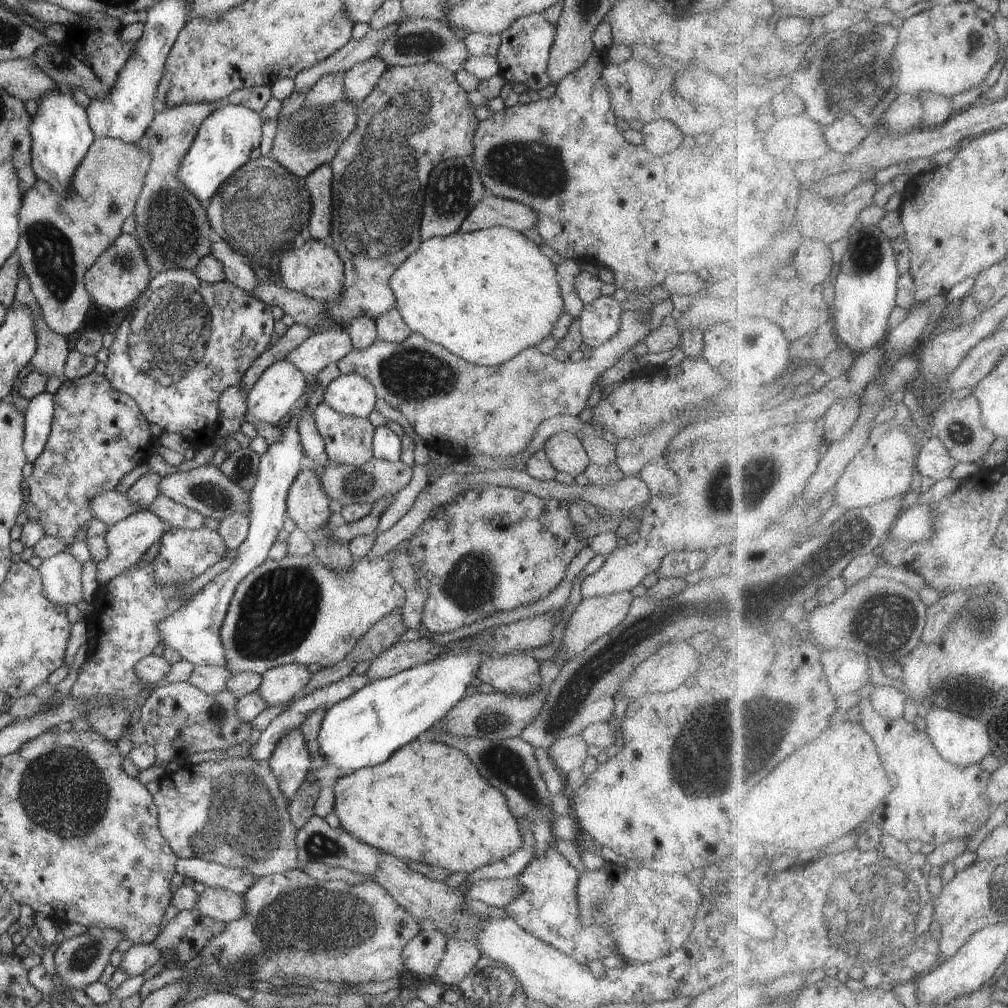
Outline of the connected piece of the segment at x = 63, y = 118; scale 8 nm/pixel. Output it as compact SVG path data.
M58 86L36 100L38 110L31 116L29 124L31 165L37 179L45 180L61 195L69 195L75 168L86 156L96 136L90 128L86 109L76 102L73 90Z

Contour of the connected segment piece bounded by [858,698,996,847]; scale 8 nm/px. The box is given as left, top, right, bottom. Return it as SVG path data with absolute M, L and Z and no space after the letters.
M870 698L858 706L866 730L874 737L894 790L878 806L874 818L884 834L901 841L920 840L936 847L964 837L972 837L988 822L995 805L987 798L990 771L982 764L965 767L949 761L938 750L929 731L916 728L906 718L889 719L880 714Z

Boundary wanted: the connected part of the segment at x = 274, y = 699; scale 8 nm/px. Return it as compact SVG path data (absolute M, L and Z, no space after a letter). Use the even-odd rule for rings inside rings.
M290 663L268 669L262 676L258 690L268 707L286 706L292 703L308 684L313 674L302 663Z

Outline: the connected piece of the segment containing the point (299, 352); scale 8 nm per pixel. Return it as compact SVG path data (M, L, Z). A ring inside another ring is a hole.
M340 329L322 331L310 335L304 342L301 342L287 357L283 360L292 361L296 368L299 368L304 374L306 380L314 381L316 375L331 362L337 363L346 353L353 349L351 336Z

